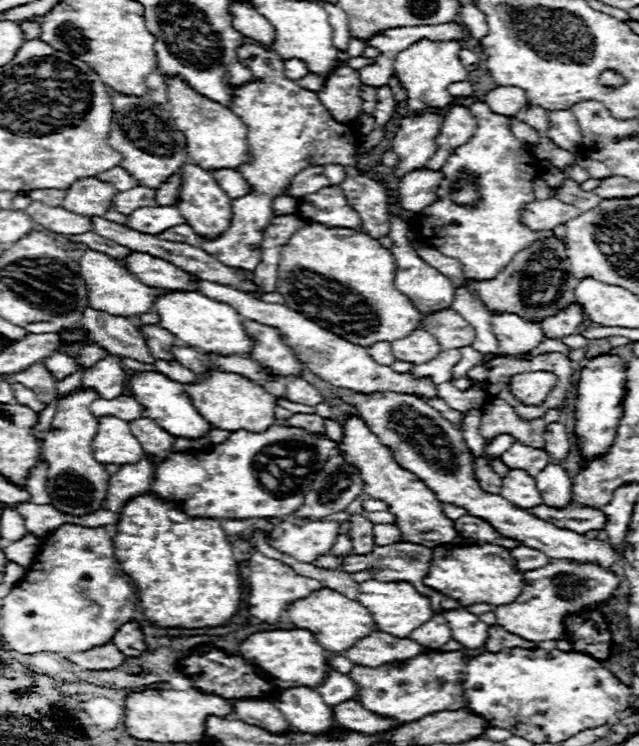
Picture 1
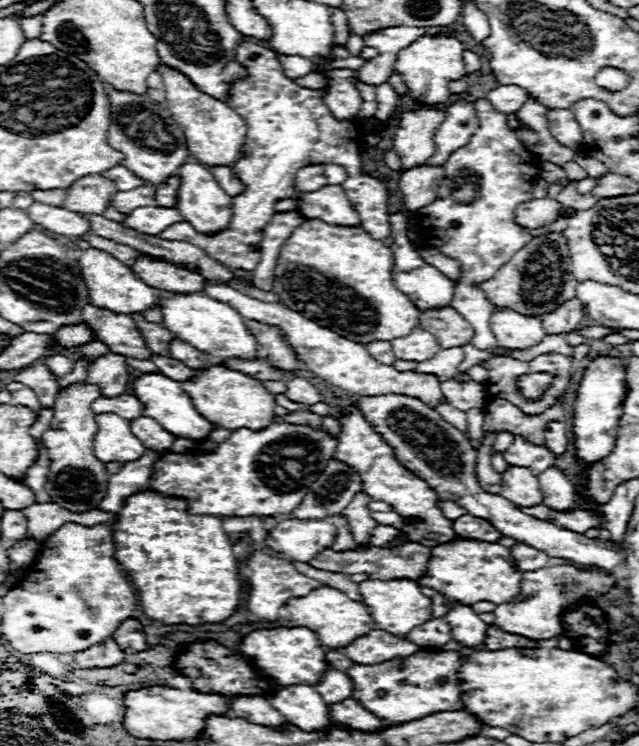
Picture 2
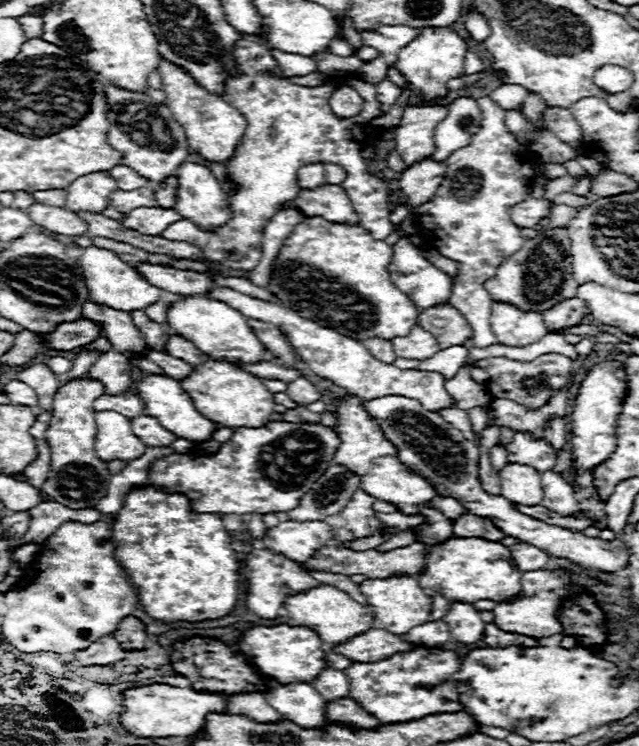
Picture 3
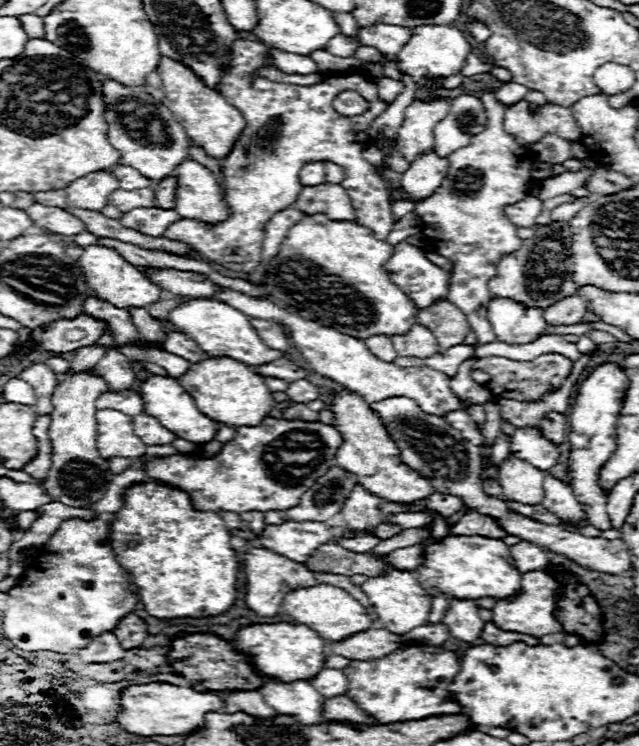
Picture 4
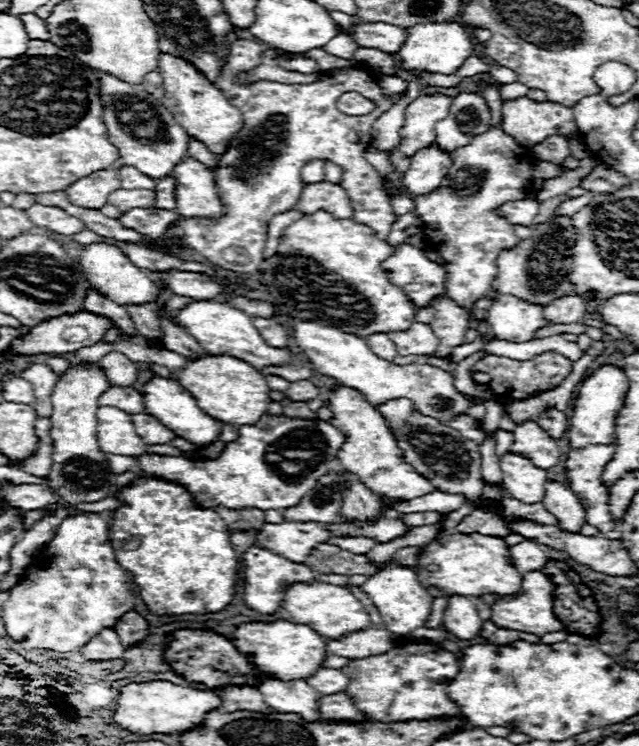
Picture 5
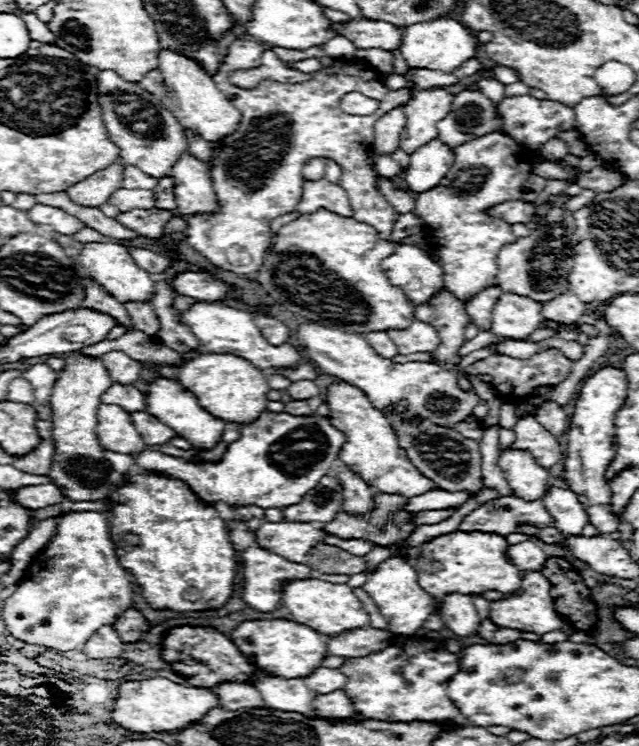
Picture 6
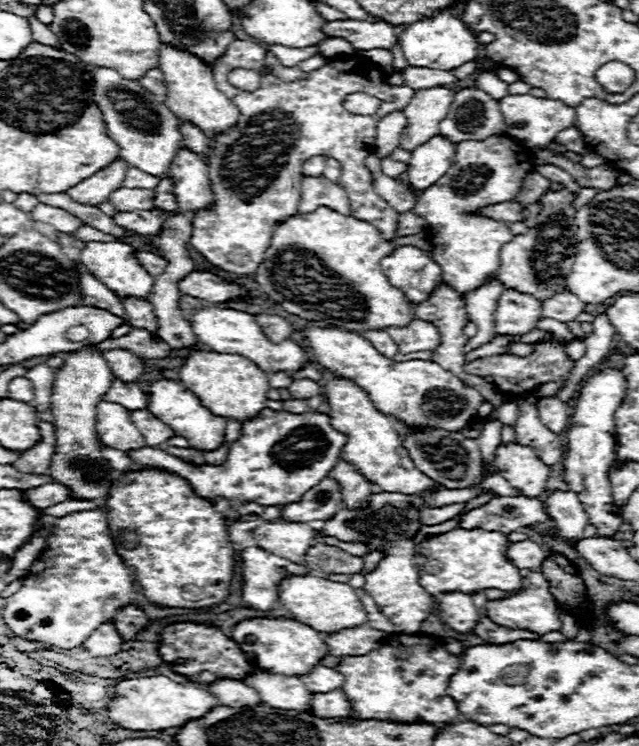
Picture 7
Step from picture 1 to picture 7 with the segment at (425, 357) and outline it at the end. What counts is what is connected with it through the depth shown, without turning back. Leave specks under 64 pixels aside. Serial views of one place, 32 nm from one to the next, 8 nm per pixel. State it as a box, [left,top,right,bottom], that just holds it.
[388,320,440,354]

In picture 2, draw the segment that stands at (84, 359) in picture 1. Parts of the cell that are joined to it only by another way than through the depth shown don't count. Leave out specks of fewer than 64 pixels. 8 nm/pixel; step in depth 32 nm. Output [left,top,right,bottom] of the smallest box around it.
[80,340,110,358]

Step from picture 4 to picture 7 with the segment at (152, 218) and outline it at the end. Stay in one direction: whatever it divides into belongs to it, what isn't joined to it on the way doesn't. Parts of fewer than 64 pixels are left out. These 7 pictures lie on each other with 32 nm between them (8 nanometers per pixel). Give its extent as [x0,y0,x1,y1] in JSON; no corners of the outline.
[112,210,168,236]

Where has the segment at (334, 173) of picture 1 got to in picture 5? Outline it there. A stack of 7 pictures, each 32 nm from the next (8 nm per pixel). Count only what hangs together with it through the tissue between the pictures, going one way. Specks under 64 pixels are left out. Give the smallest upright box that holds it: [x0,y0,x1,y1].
[324,162,342,184]

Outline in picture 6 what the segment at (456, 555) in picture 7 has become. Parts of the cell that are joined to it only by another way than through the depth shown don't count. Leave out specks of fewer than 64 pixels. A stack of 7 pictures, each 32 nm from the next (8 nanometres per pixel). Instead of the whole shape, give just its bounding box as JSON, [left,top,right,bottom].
[414,532,522,598]

